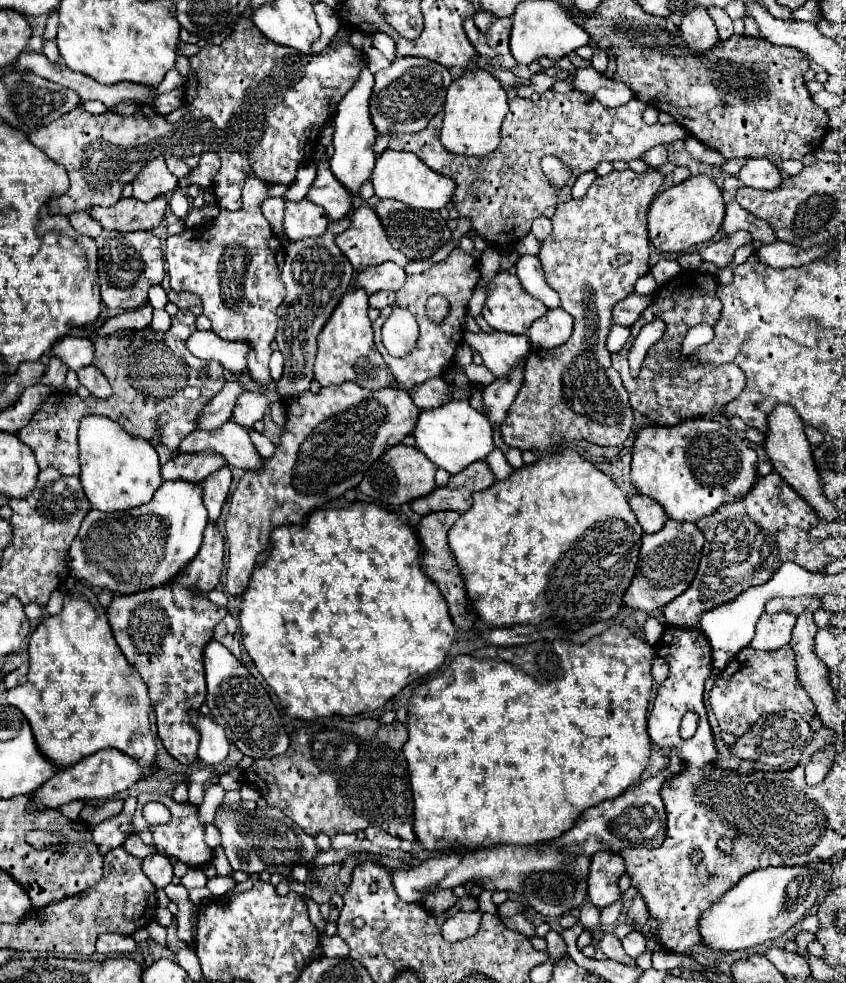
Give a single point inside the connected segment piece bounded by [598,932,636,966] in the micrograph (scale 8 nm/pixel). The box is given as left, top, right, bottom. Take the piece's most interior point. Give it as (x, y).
(609, 945)

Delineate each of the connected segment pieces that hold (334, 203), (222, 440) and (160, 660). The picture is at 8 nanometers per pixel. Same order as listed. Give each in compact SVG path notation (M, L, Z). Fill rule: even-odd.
M328 160L316 162L316 180L310 186L306 198L326 210L330 220L342 220L354 210L354 196L344 188L338 178L332 174Z
M228 420L224 426L216 430L194 430L190 432L178 446L184 454L198 454L198 452L214 452L226 460L228 466L236 466L242 470L256 470L260 466L260 456L254 450L248 432Z
M210 522L204 530L202 548L188 564L188 570L184 570L180 582L168 582L168 586L160 590L146 590L144 594L132 594L132 598L114 594L112 604L108 606L108 620L118 646L148 684L158 718L158 736L164 748L182 764L196 760L200 740L196 728L188 720L188 710L200 708L206 700L202 650L212 638L214 626L228 614L226 608L212 604L206 596L206 592L214 590L220 580L222 560L224 538L216 524Z

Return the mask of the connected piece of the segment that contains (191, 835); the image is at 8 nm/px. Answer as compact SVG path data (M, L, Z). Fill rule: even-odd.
M140 794L140 796L138 796L138 808L136 808L134 816L132 816L132 828L134 828L134 832L138 834L138 832L142 832L142 830L148 828L148 824L146 824L146 820L144 820L144 816L142 816L140 810L144 808L144 804L148 804L148 802L152 802L152 800L166 804L166 806L170 808L170 812L172 812L170 824L160 826L160 828L154 828L154 844L156 844L158 852L162 852L162 854L166 854L166 856L174 856L174 858L182 860L182 862L184 862L186 866L190 866L190 868L204 868L204 866L212 860L212 852L214 852L214 850L204 842L204 824L198 820L200 812L198 812L198 808L196 808L194 804L190 804L190 802L180 804L180 802L176 802L174 798L170 798L170 796L160 796L160 794Z

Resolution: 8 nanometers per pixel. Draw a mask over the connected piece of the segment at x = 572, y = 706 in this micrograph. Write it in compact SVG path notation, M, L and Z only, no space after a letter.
M612 624L606 632L590 638L584 644L574 644L570 640L556 638L514 648L490 646L482 650L482 654L492 658L474 660L470 656L458 656L442 676L414 688L414 694L410 698L406 720L408 740L404 744L404 756L410 768L410 784L414 794L414 832L426 850L448 850L450 846L474 850L480 846L494 844L534 846L538 844L538 840L552 840L564 830L568 830L568 826L572 826L572 818L576 818L576 814L582 814L582 810L624 794L632 784L638 782L640 774L648 766L650 736L646 732L646 710L652 690L650 670L654 662L654 646L638 638L626 626Z

